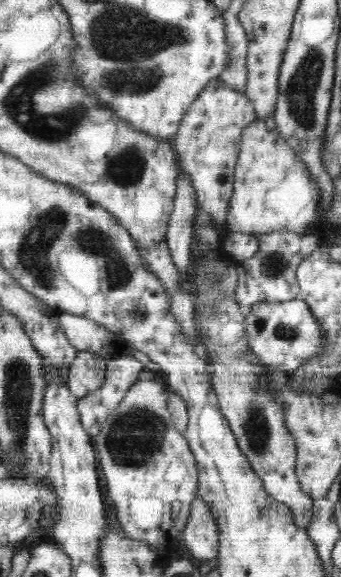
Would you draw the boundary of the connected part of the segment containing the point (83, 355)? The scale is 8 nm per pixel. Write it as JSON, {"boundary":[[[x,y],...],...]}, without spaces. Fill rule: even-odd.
{"boundary":[[[78,351],[69,365],[67,384],[70,391],[79,398],[96,392],[104,383],[107,362],[96,353]]]}

